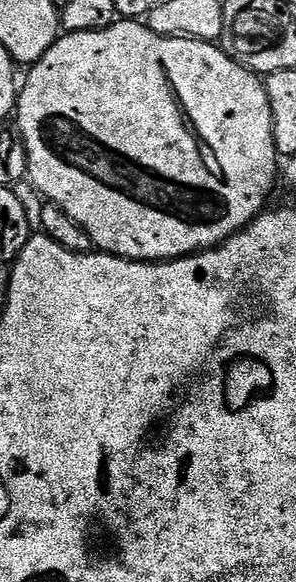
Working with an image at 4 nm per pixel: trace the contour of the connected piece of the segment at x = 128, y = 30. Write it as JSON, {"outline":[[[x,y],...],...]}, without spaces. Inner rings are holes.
{"outline":[[[119,20],[113,26],[104,28],[100,32],[76,32],[75,34],[63,33],[44,52],[44,56],[39,62],[33,63],[29,67],[30,75],[25,75],[24,81],[20,86],[18,104],[16,107],[16,122],[18,118],[17,133],[20,135],[24,148],[26,149],[26,173],[28,181],[35,187],[41,197],[47,203],[59,206],[65,214],[94,241],[95,247],[101,253],[115,254],[118,258],[130,258],[134,262],[171,262],[173,258],[186,258],[190,254],[201,254],[203,250],[212,250],[216,246],[228,241],[234,234],[238,234],[244,227],[253,222],[259,214],[267,209],[266,201],[270,198],[270,193],[274,190],[274,181],[280,178],[280,155],[274,143],[274,133],[272,132],[272,104],[268,104],[268,92],[266,91],[265,81],[259,75],[253,74],[251,70],[246,70],[234,58],[231,58],[221,45],[213,42],[201,42],[195,38],[165,38],[156,32],[152,32],[149,25],[143,24],[138,20]]]}

